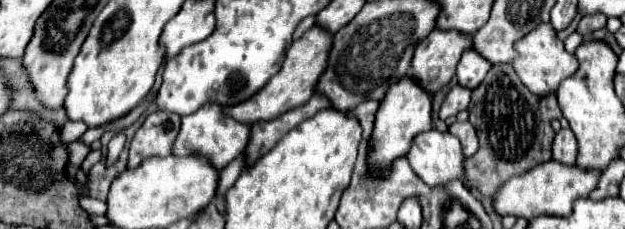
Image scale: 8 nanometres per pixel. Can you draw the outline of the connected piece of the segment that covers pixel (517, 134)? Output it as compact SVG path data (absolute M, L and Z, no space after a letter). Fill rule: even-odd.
M494 64L490 68L482 84L472 90L468 112L470 124L480 138L480 150L466 160L466 188L478 188L484 196L494 196L502 182L552 160L554 130L550 120L562 116L556 94L546 98L530 94L510 64Z

